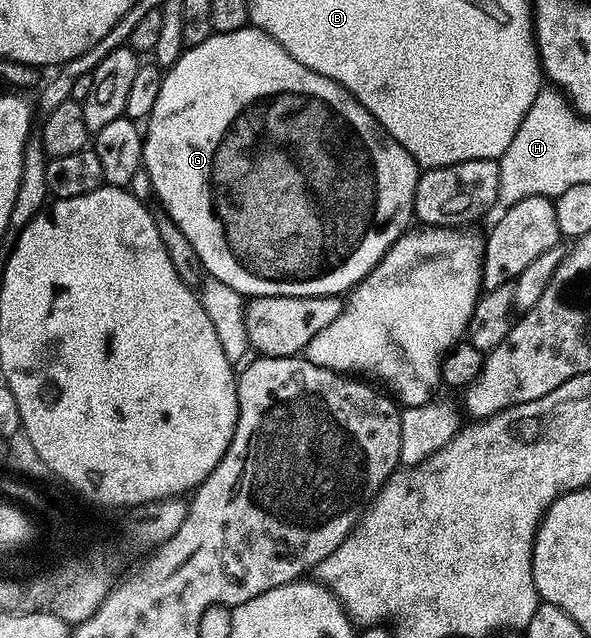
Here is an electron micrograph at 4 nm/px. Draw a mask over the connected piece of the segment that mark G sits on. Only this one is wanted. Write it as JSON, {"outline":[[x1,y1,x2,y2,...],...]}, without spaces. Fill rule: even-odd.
{"outline":[[251,26,233,32,217,32,206,42,185,47,178,62,163,73,162,90,154,101,154,110,143,129,144,163,143,171,148,172,152,192,164,207,163,215,186,234,190,246,200,259,201,269,211,279,226,282,245,298,253,296,340,296,356,287,374,266,390,250,392,243,404,235,413,223,412,203,416,193,416,183,420,181,421,167,416,159,379,122,350,95,344,87,290,58,270,34]]}

